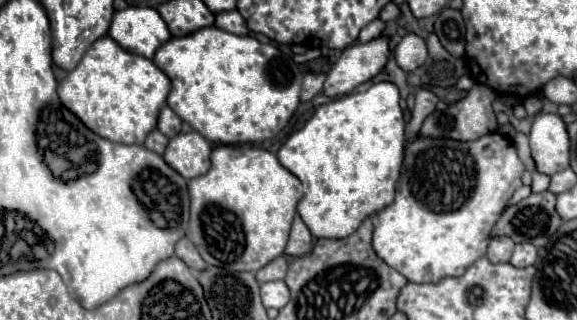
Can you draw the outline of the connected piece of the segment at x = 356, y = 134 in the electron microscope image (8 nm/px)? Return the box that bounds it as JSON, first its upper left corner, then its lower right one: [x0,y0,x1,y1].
[279,82,405,238]

